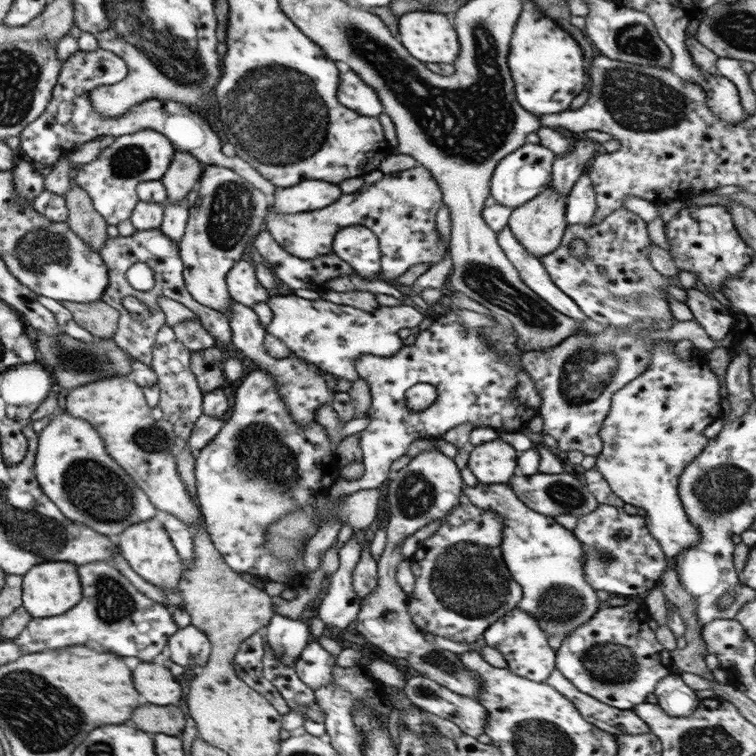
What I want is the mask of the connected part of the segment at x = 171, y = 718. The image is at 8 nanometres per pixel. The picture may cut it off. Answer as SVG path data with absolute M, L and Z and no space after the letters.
M138 706L132 714L134 726L144 732L162 732L162 734L174 734L180 736L184 732L186 720L178 706Z

